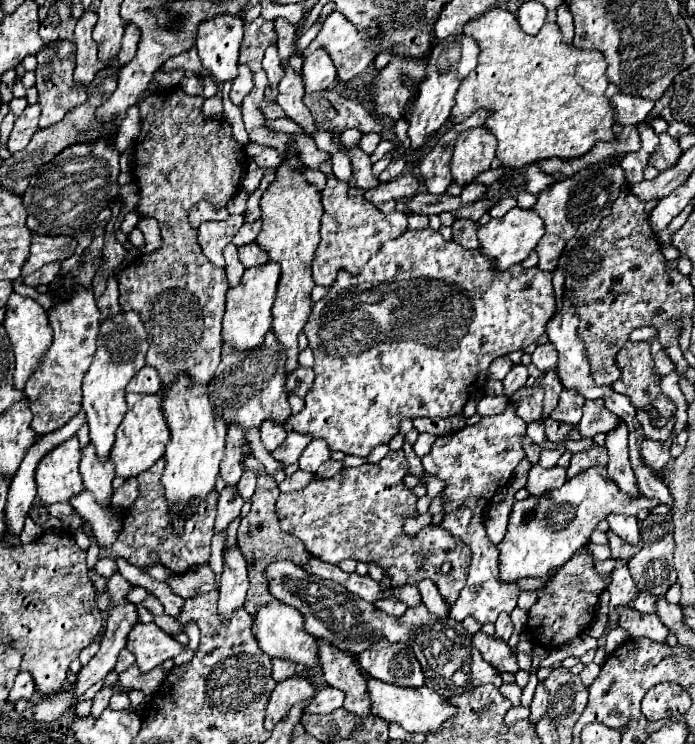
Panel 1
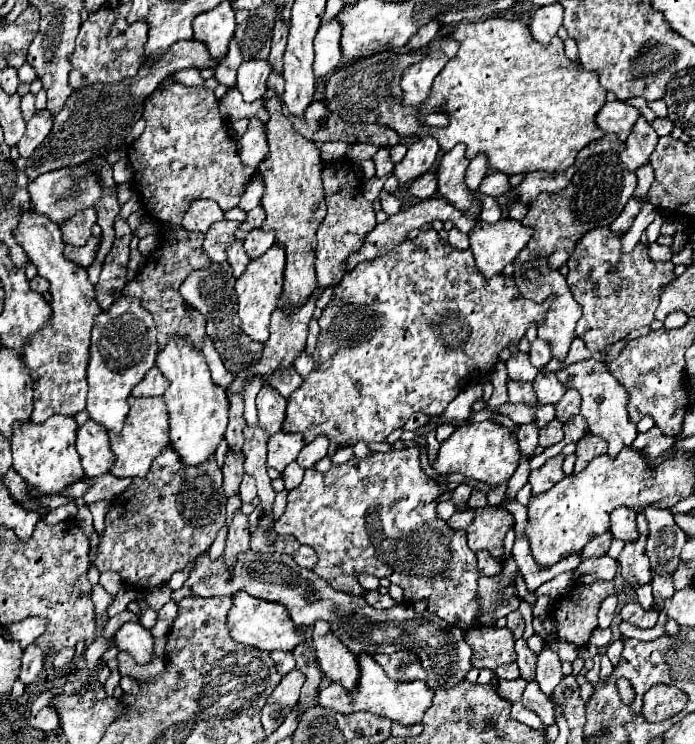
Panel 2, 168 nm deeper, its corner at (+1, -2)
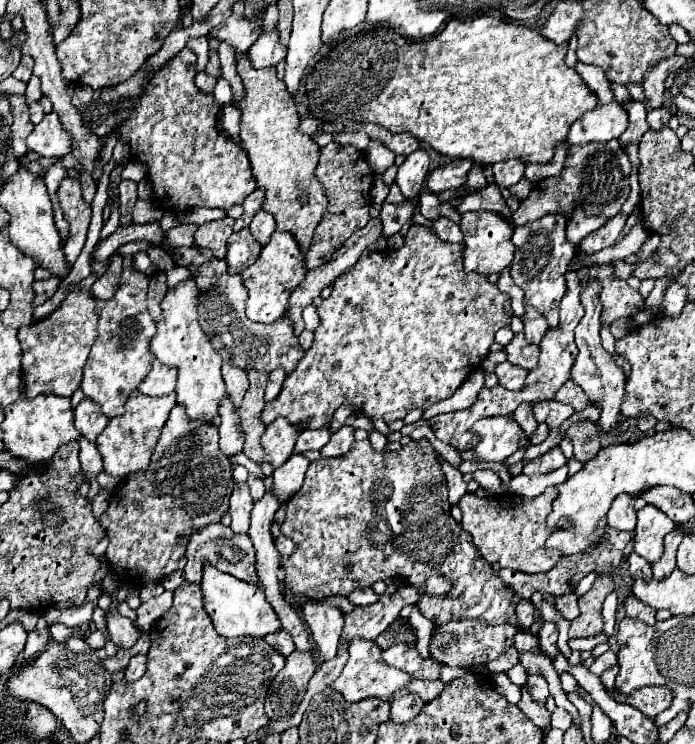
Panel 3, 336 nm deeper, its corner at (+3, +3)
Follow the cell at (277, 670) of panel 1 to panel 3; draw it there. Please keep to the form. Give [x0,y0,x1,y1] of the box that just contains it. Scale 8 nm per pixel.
[265,629,295,657]

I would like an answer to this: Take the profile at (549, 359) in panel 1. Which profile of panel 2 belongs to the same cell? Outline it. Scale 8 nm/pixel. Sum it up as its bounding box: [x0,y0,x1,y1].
[529,338,551,368]

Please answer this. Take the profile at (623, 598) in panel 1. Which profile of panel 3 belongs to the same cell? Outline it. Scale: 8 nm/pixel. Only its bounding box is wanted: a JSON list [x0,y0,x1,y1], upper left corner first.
[633,505,675,565]

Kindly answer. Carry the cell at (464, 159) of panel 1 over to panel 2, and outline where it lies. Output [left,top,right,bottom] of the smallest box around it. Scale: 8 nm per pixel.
[465,154,487,190]

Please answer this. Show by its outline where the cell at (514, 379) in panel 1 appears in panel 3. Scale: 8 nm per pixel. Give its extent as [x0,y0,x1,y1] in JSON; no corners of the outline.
[505,333,539,371]

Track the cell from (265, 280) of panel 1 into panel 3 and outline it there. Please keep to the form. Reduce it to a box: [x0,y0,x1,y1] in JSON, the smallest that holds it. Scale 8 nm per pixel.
[241,231,307,323]

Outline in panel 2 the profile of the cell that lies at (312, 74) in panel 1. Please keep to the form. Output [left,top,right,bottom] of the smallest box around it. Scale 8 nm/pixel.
[315,18,341,78]

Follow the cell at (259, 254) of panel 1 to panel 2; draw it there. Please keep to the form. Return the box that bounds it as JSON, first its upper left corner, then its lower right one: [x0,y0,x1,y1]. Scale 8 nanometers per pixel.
[245,230,275,260]

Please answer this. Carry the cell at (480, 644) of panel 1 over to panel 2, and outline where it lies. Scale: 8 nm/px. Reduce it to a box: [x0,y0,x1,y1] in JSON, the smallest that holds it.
[465,626,515,670]

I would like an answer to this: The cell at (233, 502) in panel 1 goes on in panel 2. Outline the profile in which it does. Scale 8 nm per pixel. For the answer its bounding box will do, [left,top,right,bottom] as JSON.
[223,450,243,496]

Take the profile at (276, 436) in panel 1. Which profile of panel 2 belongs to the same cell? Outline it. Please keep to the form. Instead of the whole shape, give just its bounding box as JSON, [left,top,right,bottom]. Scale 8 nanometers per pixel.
[257,386,287,436]

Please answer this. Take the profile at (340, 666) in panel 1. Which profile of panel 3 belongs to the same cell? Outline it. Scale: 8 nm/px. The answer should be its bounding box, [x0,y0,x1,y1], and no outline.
[303,603,343,659]

